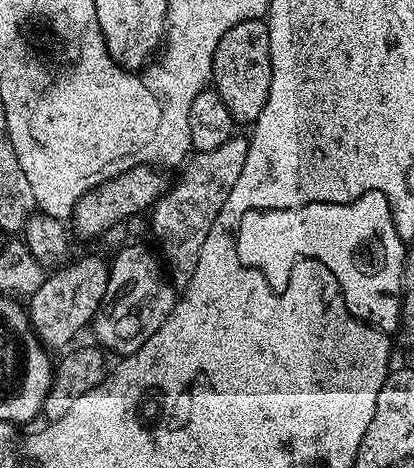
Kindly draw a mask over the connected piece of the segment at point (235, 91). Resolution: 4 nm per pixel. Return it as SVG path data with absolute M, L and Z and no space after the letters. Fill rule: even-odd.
M265 19L236 22L220 38L214 51L212 87L220 94L228 114L232 114L235 125L253 125L268 102L268 86L272 86L272 62L270 61L270 31Z

